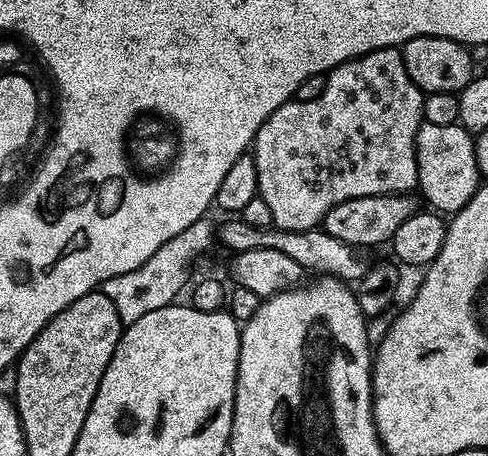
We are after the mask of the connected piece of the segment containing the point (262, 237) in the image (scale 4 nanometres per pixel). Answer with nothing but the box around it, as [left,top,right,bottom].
[216,219,368,283]

